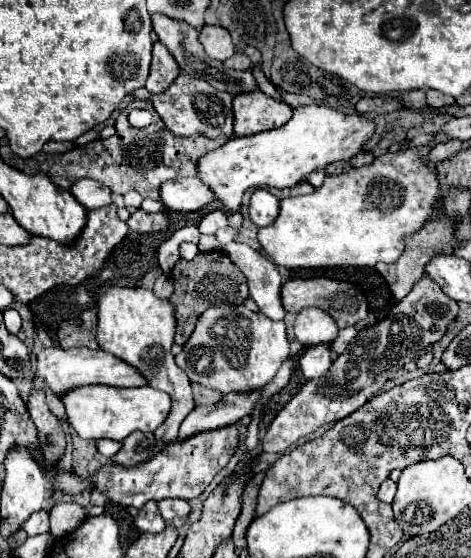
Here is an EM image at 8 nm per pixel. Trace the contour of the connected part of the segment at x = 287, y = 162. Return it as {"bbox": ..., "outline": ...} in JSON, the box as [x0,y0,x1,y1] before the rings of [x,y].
{"bbox":[197,105,375,213],"outline":[[[309,105],[293,111],[293,117],[279,129],[257,133],[251,137],[231,137],[221,149],[201,157],[197,177],[209,185],[215,201],[229,213],[239,211],[243,193],[249,187],[285,189],[305,179],[313,169],[325,167],[333,161],[349,161],[361,151],[363,143],[373,135],[375,125],[365,117],[341,115],[335,109],[321,105]]]}

